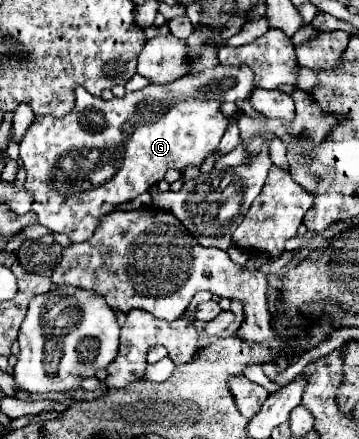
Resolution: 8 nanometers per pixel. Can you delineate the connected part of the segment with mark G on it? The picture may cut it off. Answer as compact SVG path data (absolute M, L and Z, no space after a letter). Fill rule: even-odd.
M216 65L214 69L186 75L168 85L148 85L140 91L126 91L122 99L114 97L110 101L90 95L84 87L76 87L76 103L68 115L64 115L62 119L56 119L52 115L36 117L20 141L20 161L26 169L26 185L34 193L32 211L38 215L40 225L48 227L54 233L66 233L72 243L86 241L94 233L102 215L112 213L116 205L132 201L140 193L160 183L168 169L182 171L188 165L202 165L204 157L218 147L222 135L230 125L230 122L222 122L220 105L224 101L244 101L252 95L254 89L254 73L252 69L248 69L248 65ZM96 149L112 149L112 157L120 159L120 169L110 181L102 185L92 185L88 181L64 181L62 185L58 185L54 181L54 167L62 157L74 157L74 163L78 165L78 157L88 157L88 153Z

